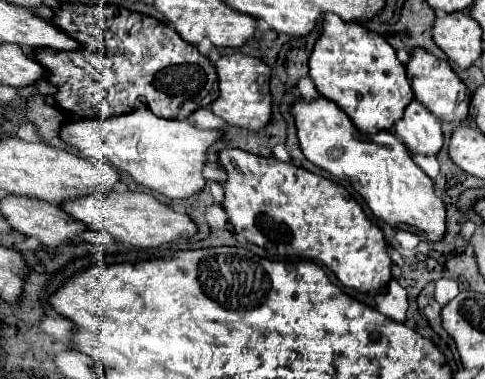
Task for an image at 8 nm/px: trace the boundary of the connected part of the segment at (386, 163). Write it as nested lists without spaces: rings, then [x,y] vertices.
[[[319,97],[315,101],[299,101],[293,105],[293,115],[295,115],[295,125],[297,125],[297,135],[299,135],[299,145],[303,155],[315,163],[317,167],[325,169],[327,173],[331,173],[333,177],[341,179],[341,181],[349,181],[367,201],[369,209],[373,211],[373,215],[385,223],[389,223],[393,229],[401,229],[401,231],[409,231],[415,233],[419,237],[423,237],[425,241],[441,241],[445,237],[445,203],[443,199],[439,199],[435,195],[435,187],[433,181],[419,169],[419,165],[415,165],[409,149],[405,149],[405,145],[401,145],[401,141],[397,141],[397,137],[393,137],[393,133],[377,133],[377,135],[363,135],[357,133],[357,127],[349,121],[349,117],[329,99]]]

